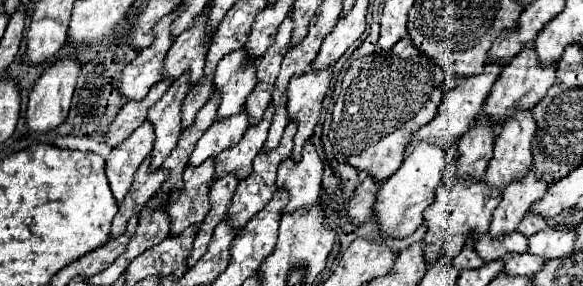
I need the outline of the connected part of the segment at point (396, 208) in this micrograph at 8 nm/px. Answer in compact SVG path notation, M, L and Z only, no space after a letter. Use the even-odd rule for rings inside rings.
M413 142L413 152L405 158L393 176L381 182L377 192L375 216L387 238L403 238L417 230L417 226L423 222L423 210L435 200L435 188L441 184L445 168L455 166L455 162L457 154L447 154L447 150L441 146L433 146L429 142Z

